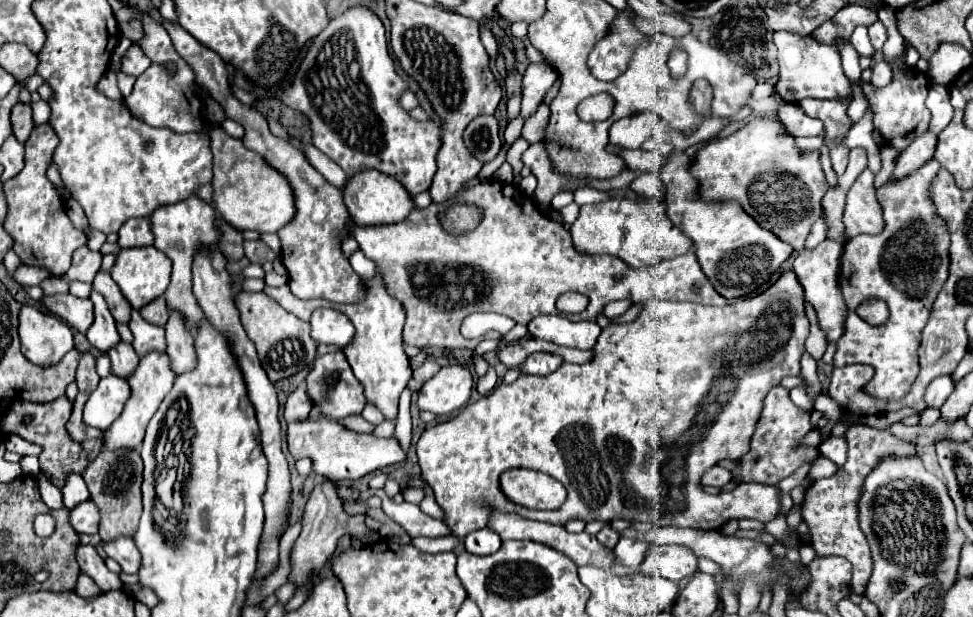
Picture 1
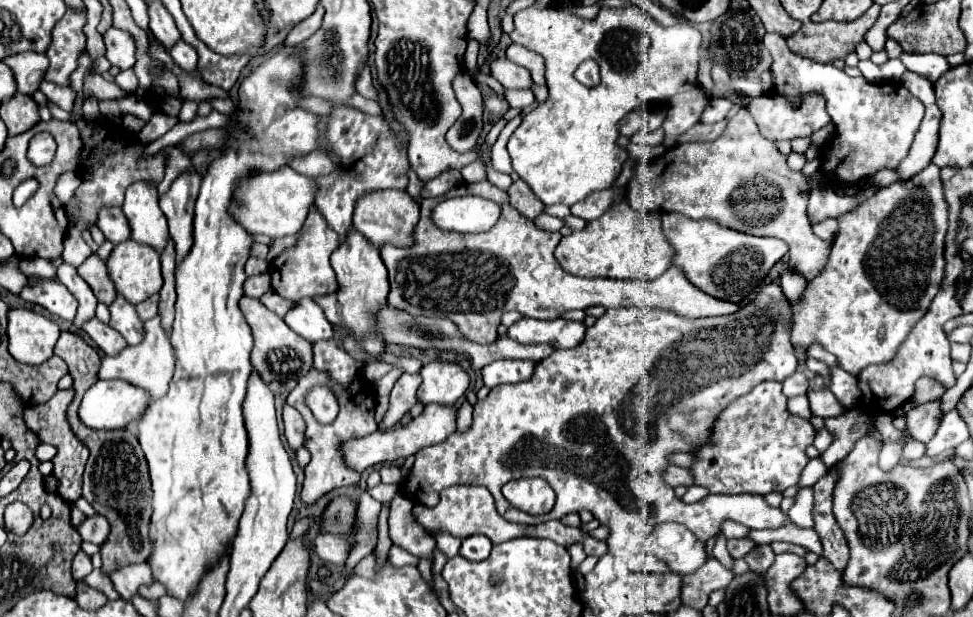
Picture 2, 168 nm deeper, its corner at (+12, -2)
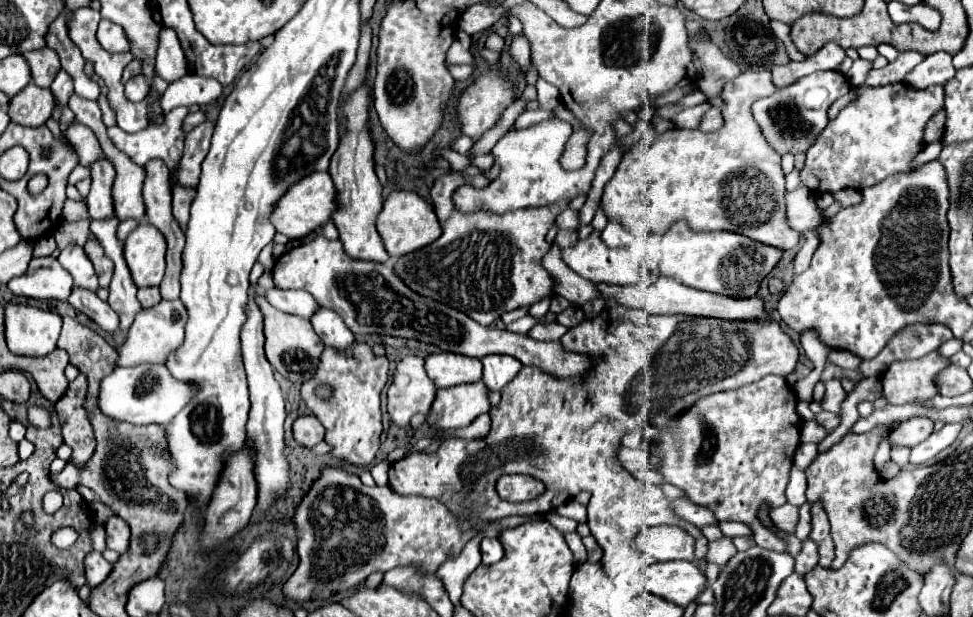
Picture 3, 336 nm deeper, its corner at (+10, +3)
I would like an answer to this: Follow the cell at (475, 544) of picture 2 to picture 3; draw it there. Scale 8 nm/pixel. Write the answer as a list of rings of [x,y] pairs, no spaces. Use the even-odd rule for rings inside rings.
[[[485,537],[481,541],[481,555],[483,555],[483,565],[493,565],[497,561],[503,559],[503,545],[499,541],[499,537]]]

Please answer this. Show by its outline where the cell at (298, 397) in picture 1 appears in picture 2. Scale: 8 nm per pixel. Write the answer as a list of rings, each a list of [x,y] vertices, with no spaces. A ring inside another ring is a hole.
[[[285,404],[283,406],[283,434],[285,434],[285,438],[287,438],[287,444],[295,450],[295,448],[299,448],[301,444],[303,444],[303,418],[301,418],[301,414],[293,408],[293,406],[289,406],[289,404]]]

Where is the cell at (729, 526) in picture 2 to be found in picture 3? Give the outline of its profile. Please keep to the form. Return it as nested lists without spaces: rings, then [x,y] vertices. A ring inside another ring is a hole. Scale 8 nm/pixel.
[[[777,375],[733,391],[707,395],[675,417],[669,429],[657,431],[657,437],[651,439],[651,449],[661,457],[657,471],[667,483],[679,487],[687,501],[711,509],[717,521],[745,523],[759,547],[787,553],[787,543],[761,523],[757,511],[761,505],[775,509],[787,503],[785,487],[801,429],[795,403],[797,397],[793,397],[791,385]]]

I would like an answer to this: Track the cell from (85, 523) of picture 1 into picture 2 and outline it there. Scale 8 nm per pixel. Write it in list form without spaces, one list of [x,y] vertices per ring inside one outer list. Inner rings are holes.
[[[95,514],[95,516],[87,516],[87,518],[79,524],[77,532],[81,534],[81,538],[83,538],[83,540],[93,542],[93,544],[101,546],[101,544],[107,540],[109,526],[107,526],[107,520],[105,520],[103,516]]]

